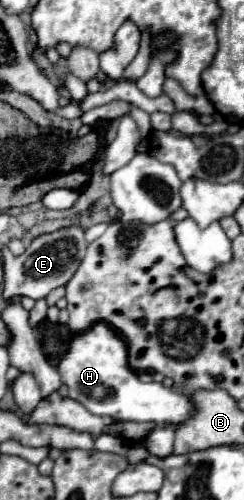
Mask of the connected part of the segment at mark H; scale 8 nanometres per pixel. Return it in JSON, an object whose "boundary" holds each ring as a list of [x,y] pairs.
{"boundary":[[[101,321],[71,341],[69,351],[57,369],[61,381],[69,387],[69,397],[85,405],[93,415],[113,417],[117,421],[155,423],[157,427],[179,427],[197,413],[197,405],[189,391],[175,385],[167,387],[155,381],[140,381],[138,373],[131,371],[127,365],[127,347],[123,339]]]}

